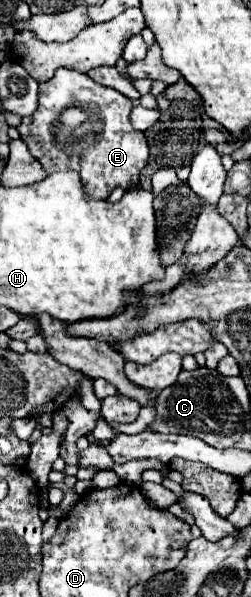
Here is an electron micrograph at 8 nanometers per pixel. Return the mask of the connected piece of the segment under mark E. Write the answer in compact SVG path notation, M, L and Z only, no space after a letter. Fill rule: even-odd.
M61 67L49 81L39 85L39 109L33 115L23 117L17 129L31 155L43 165L47 175L69 169L79 171L85 191L93 199L107 199L115 187L121 187L125 191L135 189L139 183L139 173L149 159L145 135L141 131L135 131L129 123L131 107L131 101L119 91L97 85L93 79L79 71ZM67 107L79 107L87 113L93 113L95 109L95 115L99 117L99 131L89 133L87 137L75 137L69 133L69 129L59 121L61 113Z

